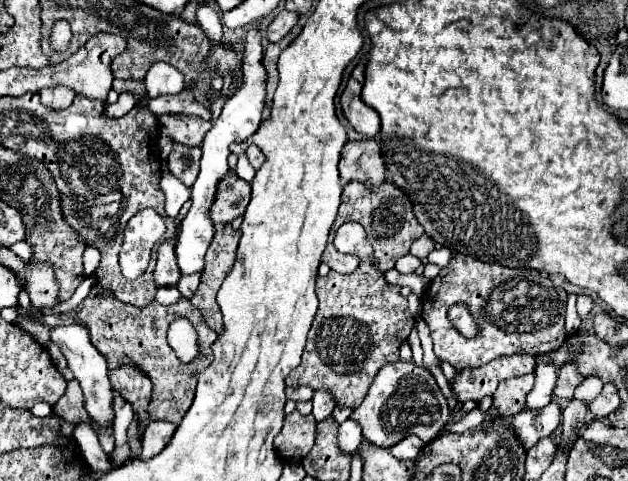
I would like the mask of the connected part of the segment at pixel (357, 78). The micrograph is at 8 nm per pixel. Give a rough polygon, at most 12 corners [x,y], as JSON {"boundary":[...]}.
{"boundary":[[366,57],[354,67],[340,103],[358,133],[380,133],[380,117],[364,105]]}

